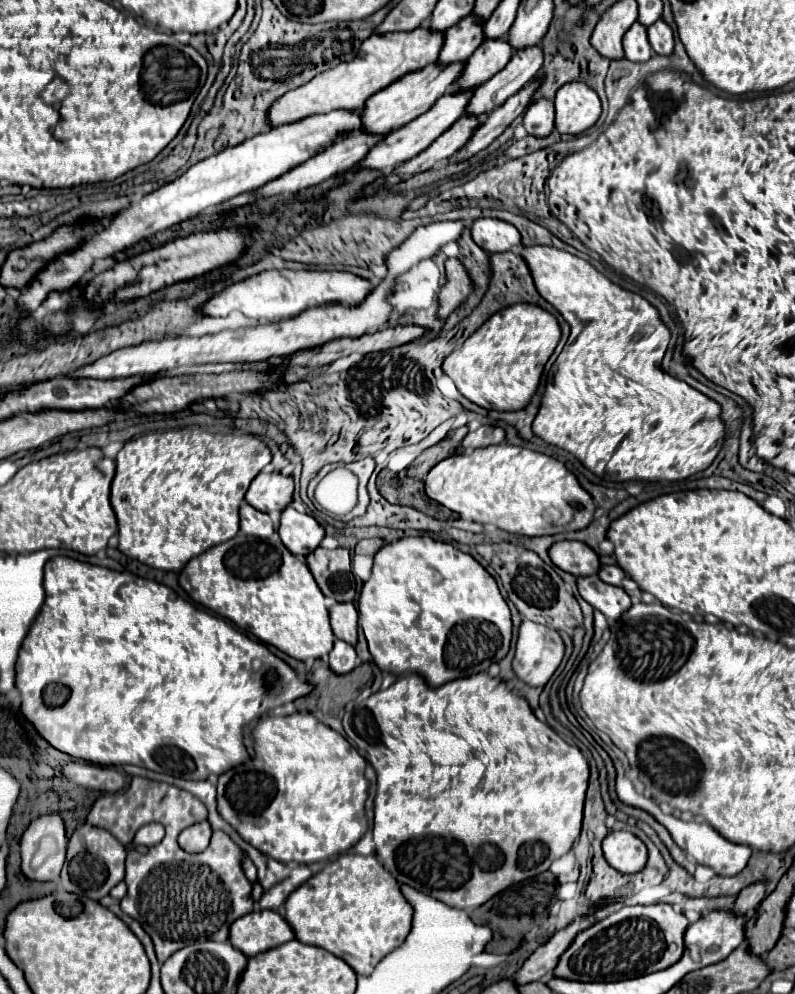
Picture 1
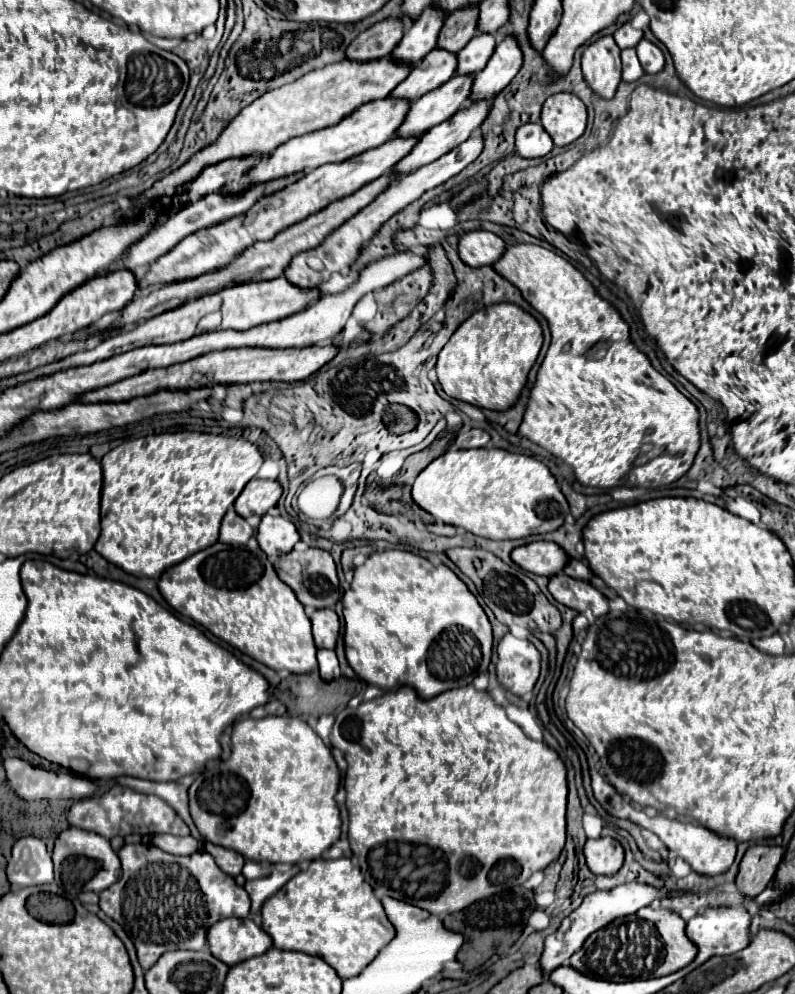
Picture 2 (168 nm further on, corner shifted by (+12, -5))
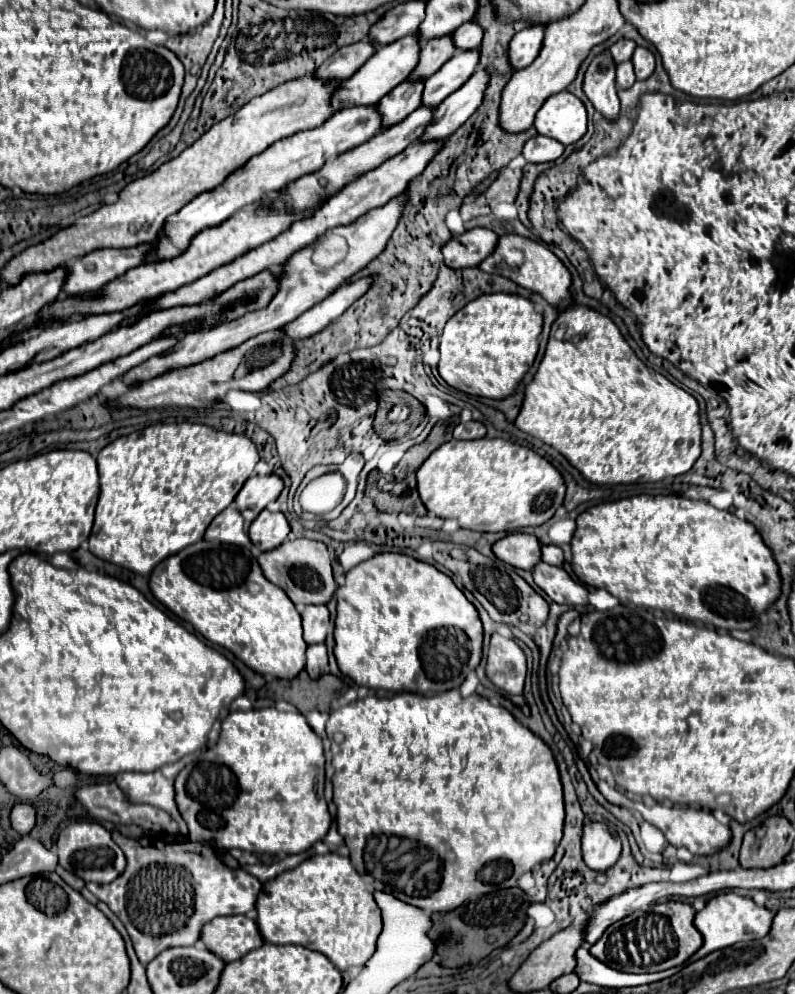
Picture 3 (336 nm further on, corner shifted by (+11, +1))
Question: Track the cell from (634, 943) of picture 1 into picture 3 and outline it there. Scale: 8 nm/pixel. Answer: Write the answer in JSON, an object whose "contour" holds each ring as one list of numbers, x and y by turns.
{"contour":[[681,901,651,905,647,911,637,911,613,923,591,947,591,955,625,973,653,973,679,967,703,945,703,937,693,925,695,913,697,911,689,903]]}

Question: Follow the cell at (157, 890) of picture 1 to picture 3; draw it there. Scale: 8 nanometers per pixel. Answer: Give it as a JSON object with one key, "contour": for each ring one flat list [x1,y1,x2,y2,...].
{"contour":[[113,831,113,839,125,851,127,869,113,883,87,883,87,889,123,921,143,965,163,949,193,945,199,939,201,927,211,919,219,915,245,915,255,907,261,891,259,879,243,869,229,869,209,845,141,841,129,839,119,831]]}

